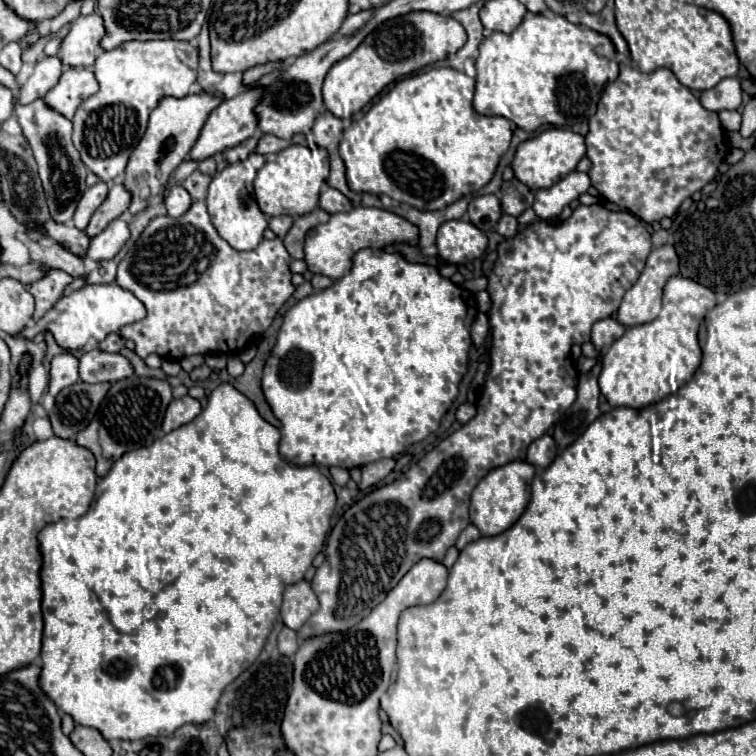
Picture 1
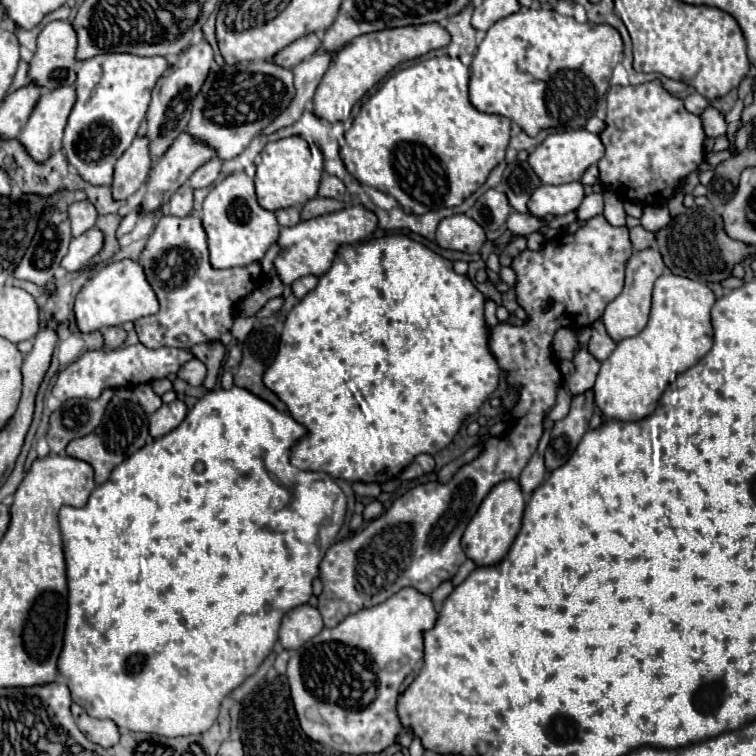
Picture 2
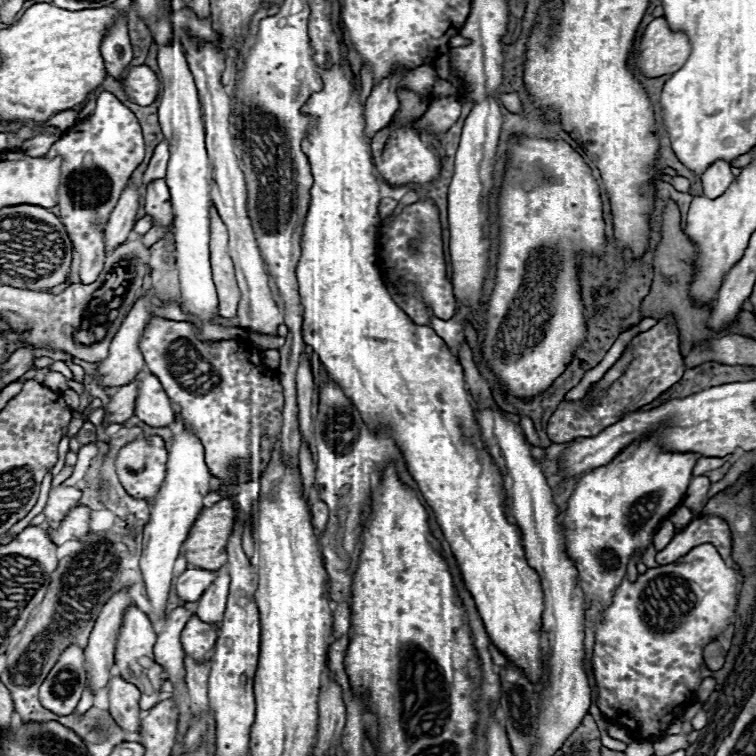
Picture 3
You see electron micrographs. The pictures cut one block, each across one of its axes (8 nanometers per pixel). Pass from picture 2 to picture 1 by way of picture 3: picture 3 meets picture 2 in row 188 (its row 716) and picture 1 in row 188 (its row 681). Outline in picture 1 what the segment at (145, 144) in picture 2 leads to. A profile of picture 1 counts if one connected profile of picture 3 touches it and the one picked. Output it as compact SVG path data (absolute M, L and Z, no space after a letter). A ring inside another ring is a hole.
M122 184L110 188L108 198L106 198L104 204L94 212L90 224L86 226L86 230L84 230L86 236L94 238L96 234L100 234L100 230L104 230L104 226L108 226L108 222L120 218L120 214L128 208L128 204L130 204L130 192L128 192Z

